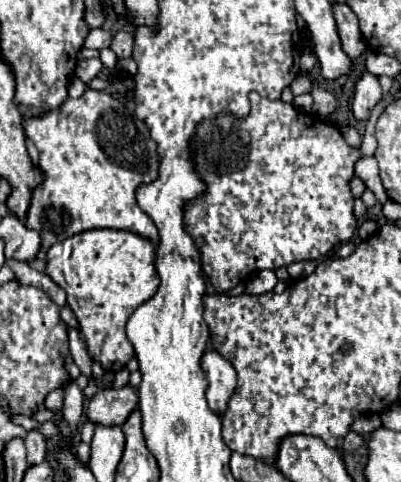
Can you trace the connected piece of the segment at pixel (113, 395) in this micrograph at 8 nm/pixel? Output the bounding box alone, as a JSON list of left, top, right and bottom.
[88,385,138,425]

